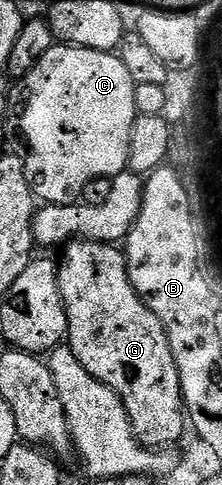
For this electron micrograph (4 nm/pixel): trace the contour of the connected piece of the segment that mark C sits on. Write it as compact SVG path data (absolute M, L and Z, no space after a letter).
M53 44L46 52L46 56L42 56L42 60L38 60L36 67L28 73L27 78L23 79L22 86L24 86L24 111L20 114L20 130L24 133L25 144L28 145L28 155L23 155L22 161L26 172L26 180L30 184L33 195L41 203L49 206L69 205L70 198L68 198L68 194L78 193L83 186L88 186L91 182L98 181L99 178L111 180L128 170L130 136L138 117L135 104L137 85L130 76L130 72L126 72L126 64L122 64L119 53L106 50L91 50L90 48L69 46L67 44Z

